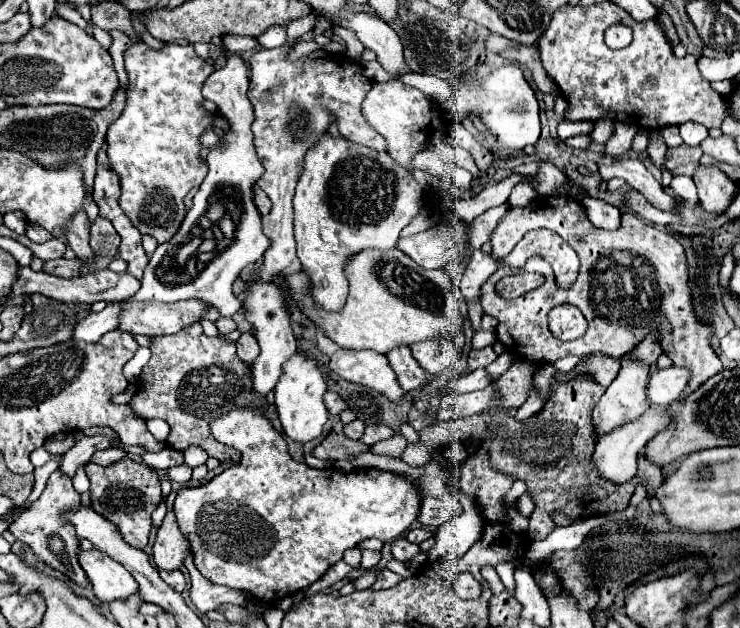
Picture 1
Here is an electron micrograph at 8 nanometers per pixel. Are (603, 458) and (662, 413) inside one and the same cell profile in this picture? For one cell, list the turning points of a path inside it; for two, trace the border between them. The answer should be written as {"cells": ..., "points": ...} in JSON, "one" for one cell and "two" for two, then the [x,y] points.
{"cells":"one","points":[[615,450]]}

